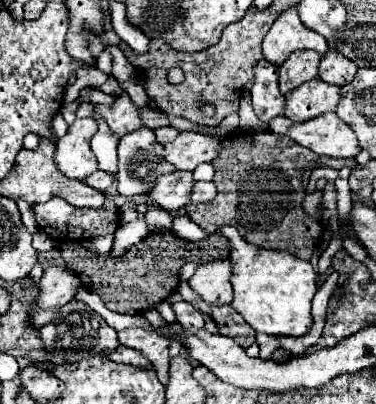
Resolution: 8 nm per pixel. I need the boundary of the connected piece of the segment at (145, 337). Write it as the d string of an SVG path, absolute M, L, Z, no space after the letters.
M127 328L119 332L119 342L123 346L129 346L133 350L139 350L143 356L147 356L157 372L157 378L161 384L167 384L169 380L169 352L167 352L167 340L157 330L145 330L145 328Z

